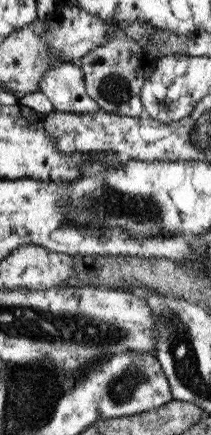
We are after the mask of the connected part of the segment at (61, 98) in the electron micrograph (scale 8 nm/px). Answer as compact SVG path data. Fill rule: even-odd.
M61 63L55 68L50 68L43 74L38 91L49 98L55 112L62 111L63 113L89 115L100 110L99 105L86 93L85 74L83 74L80 64Z

